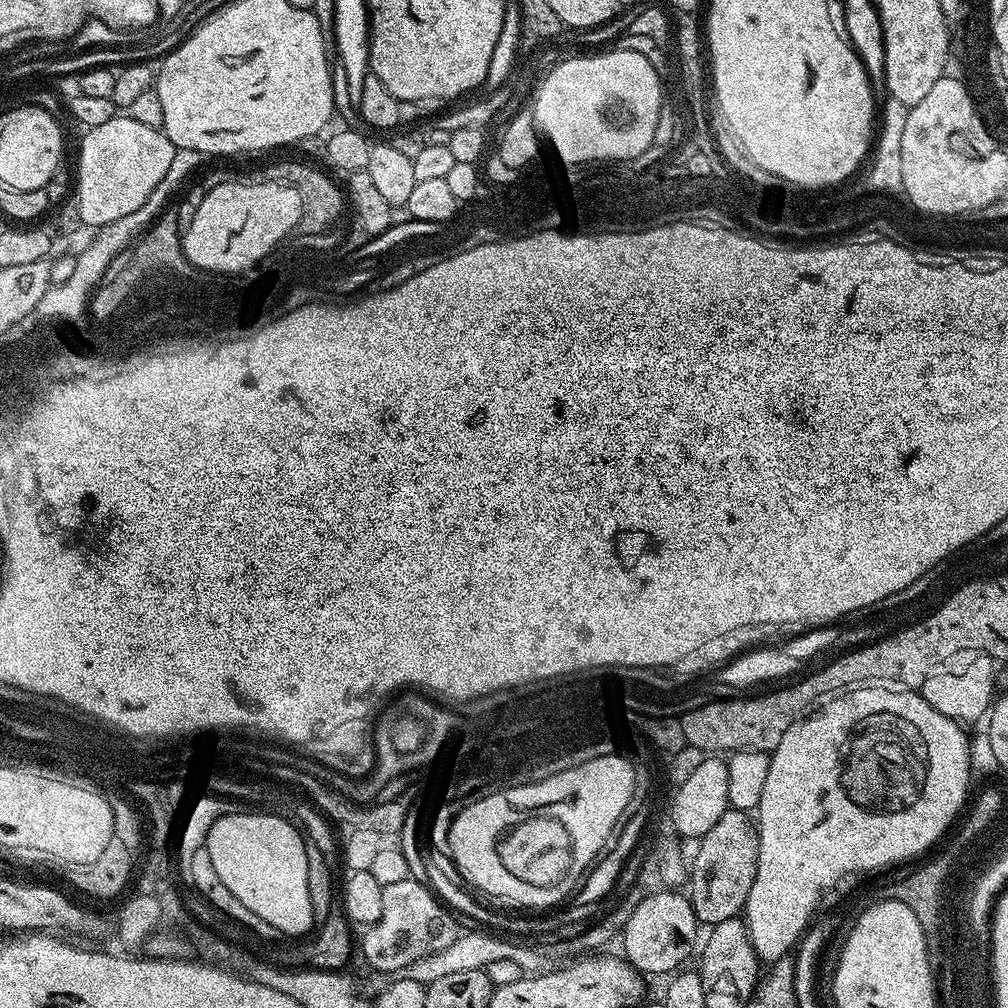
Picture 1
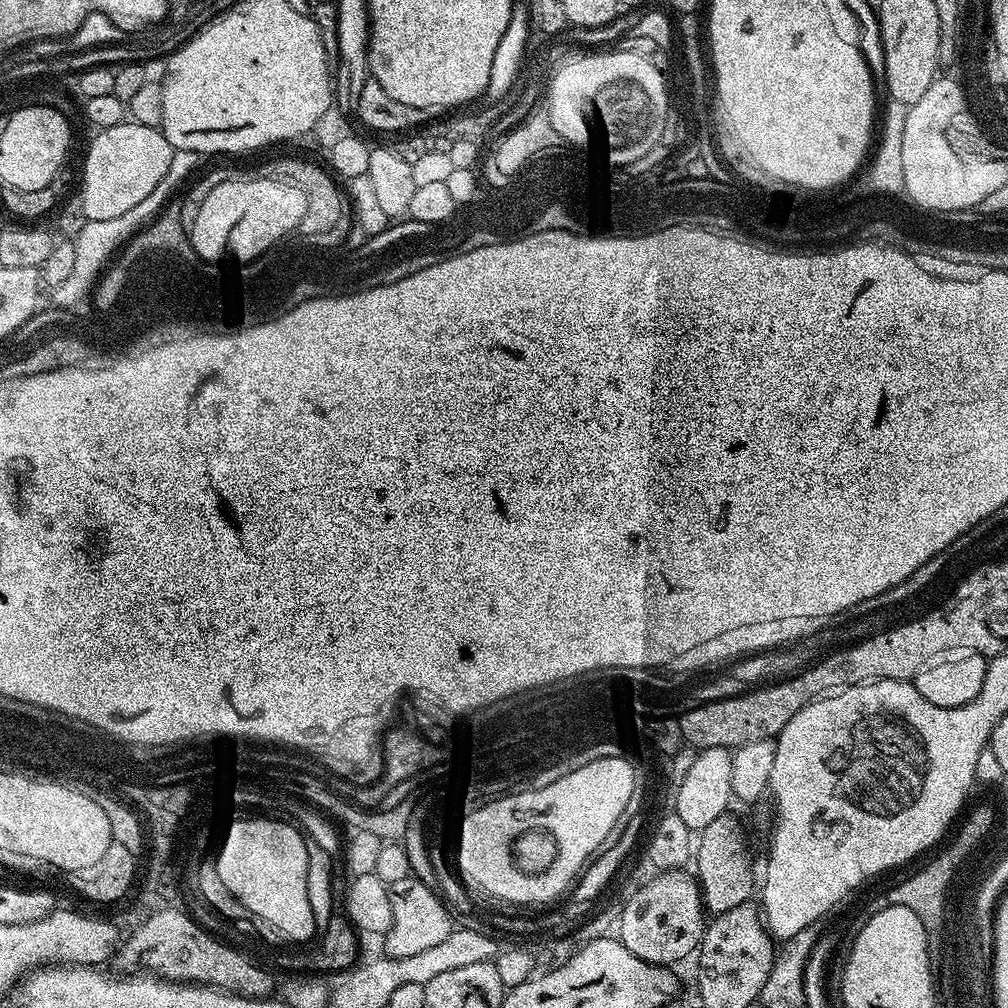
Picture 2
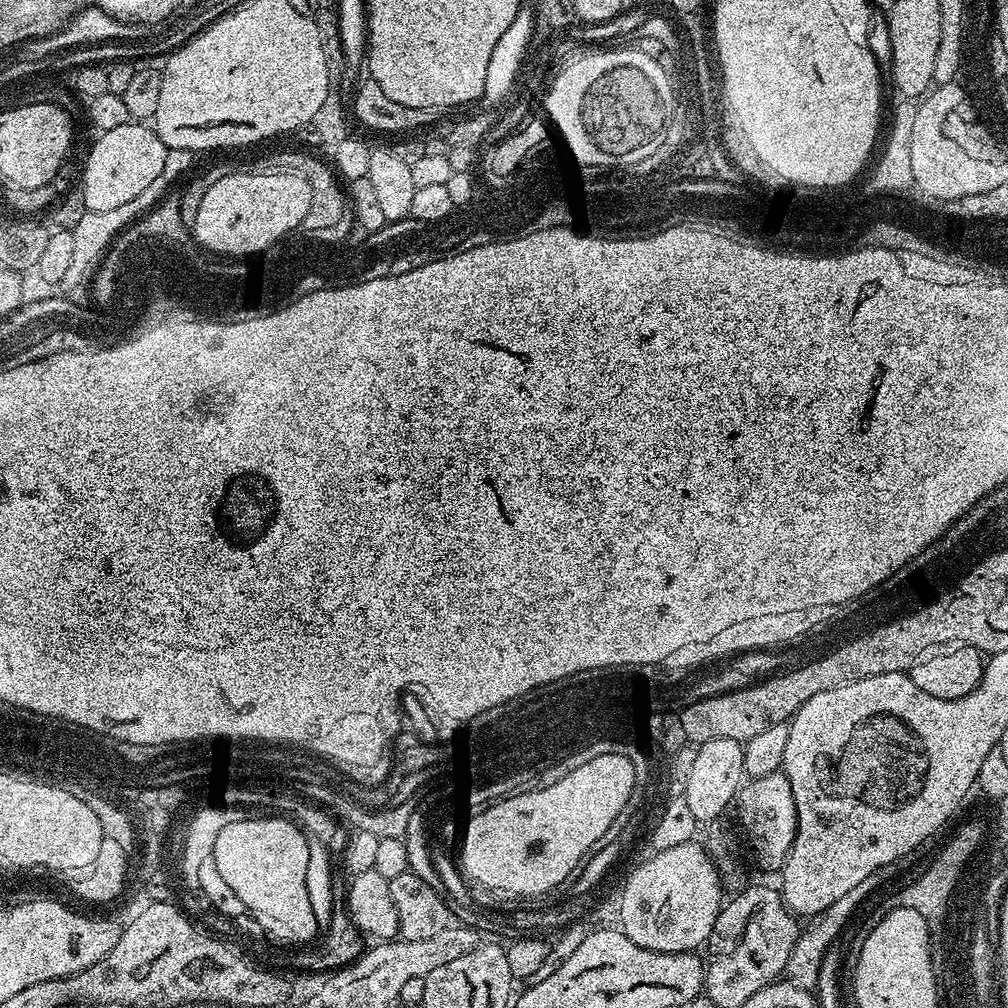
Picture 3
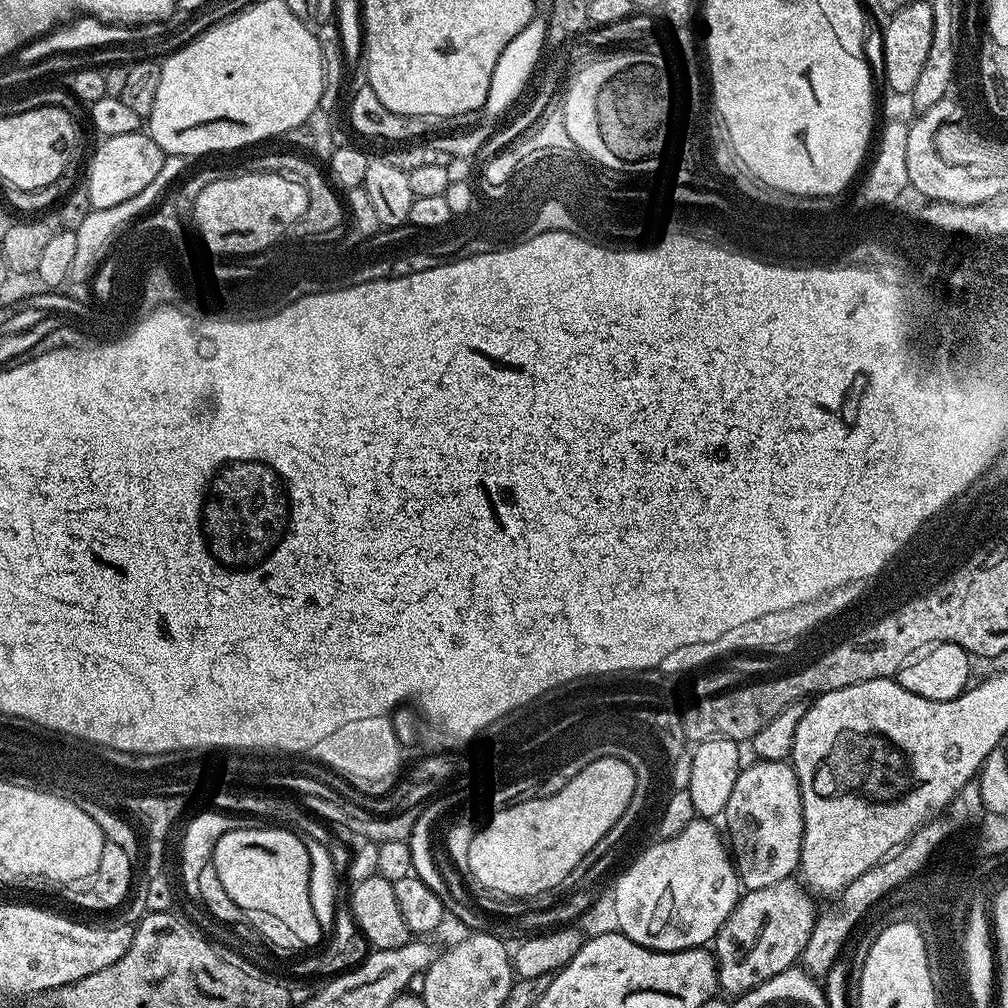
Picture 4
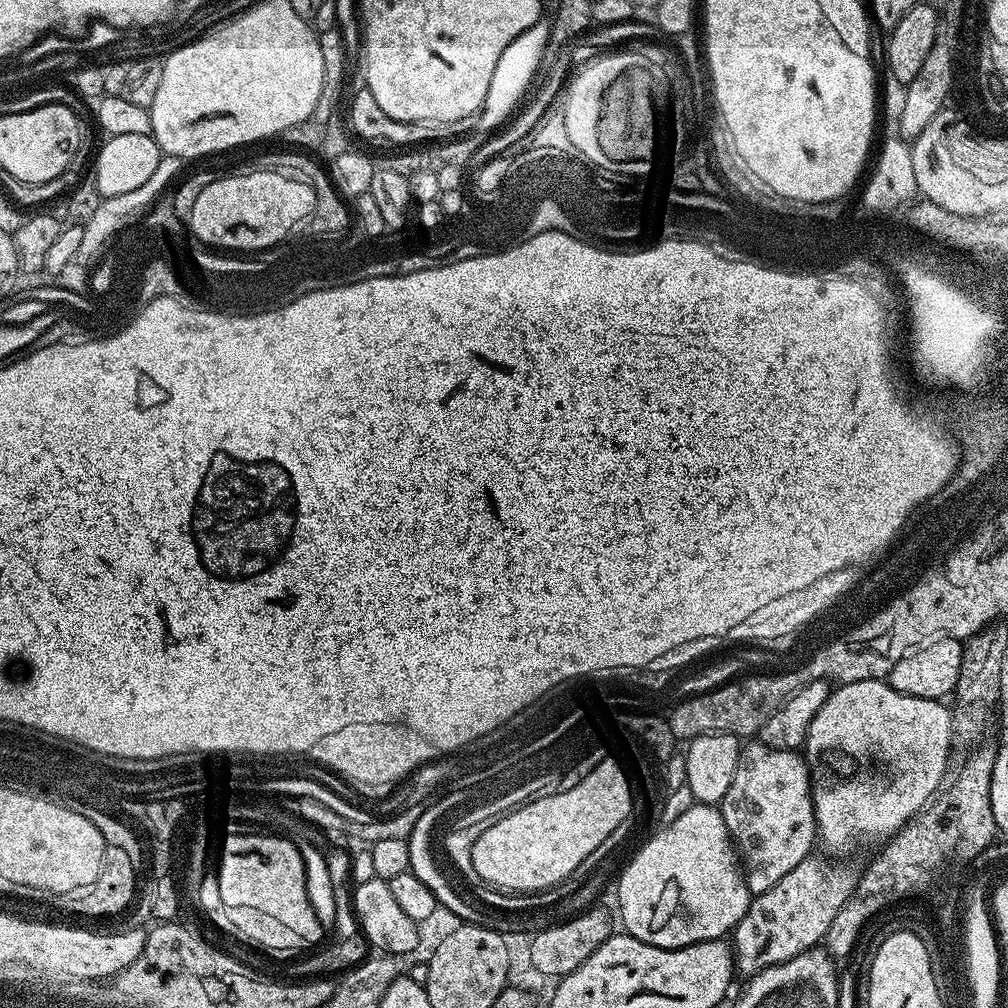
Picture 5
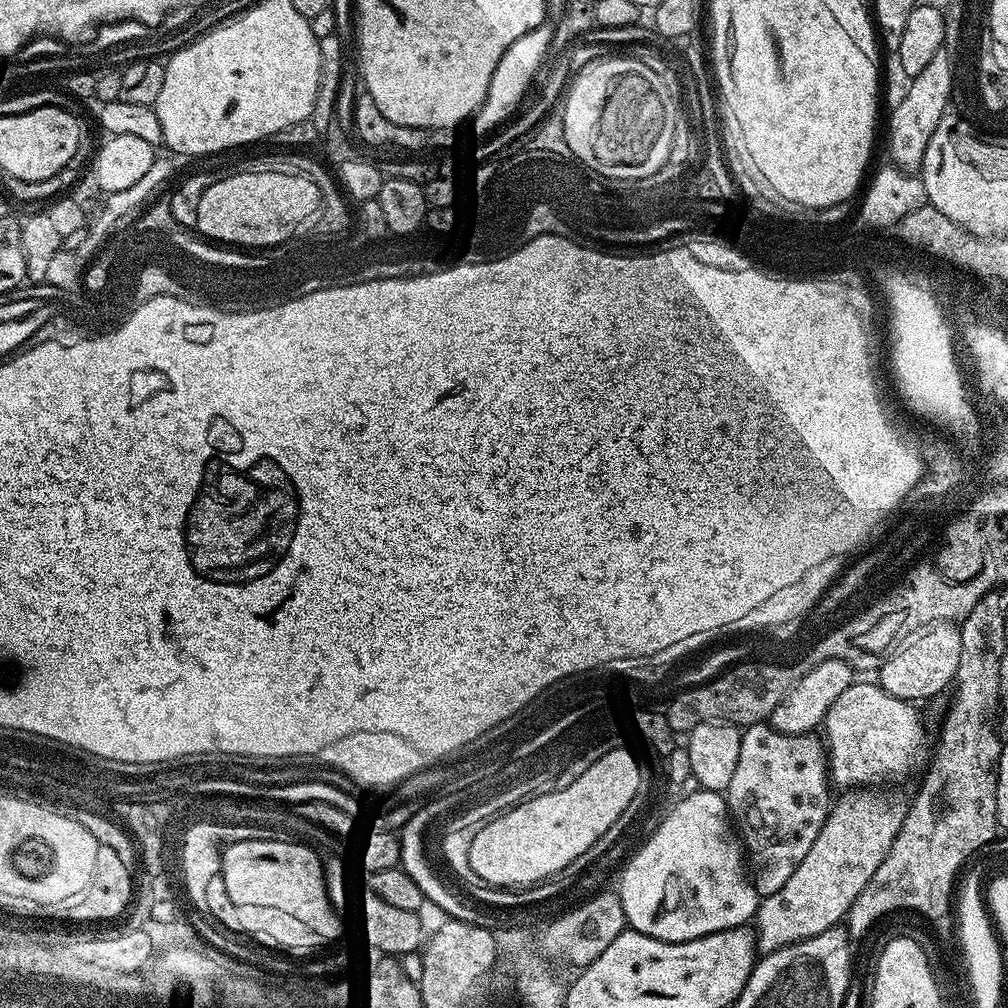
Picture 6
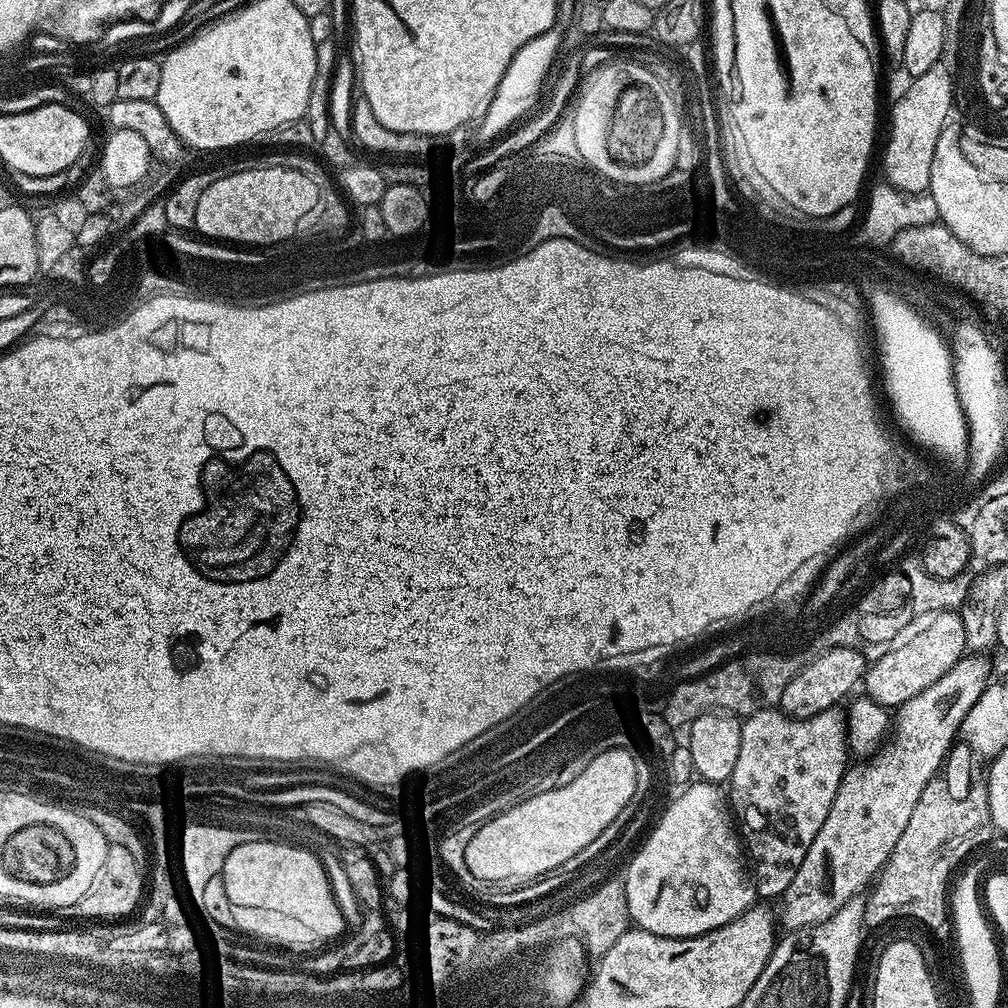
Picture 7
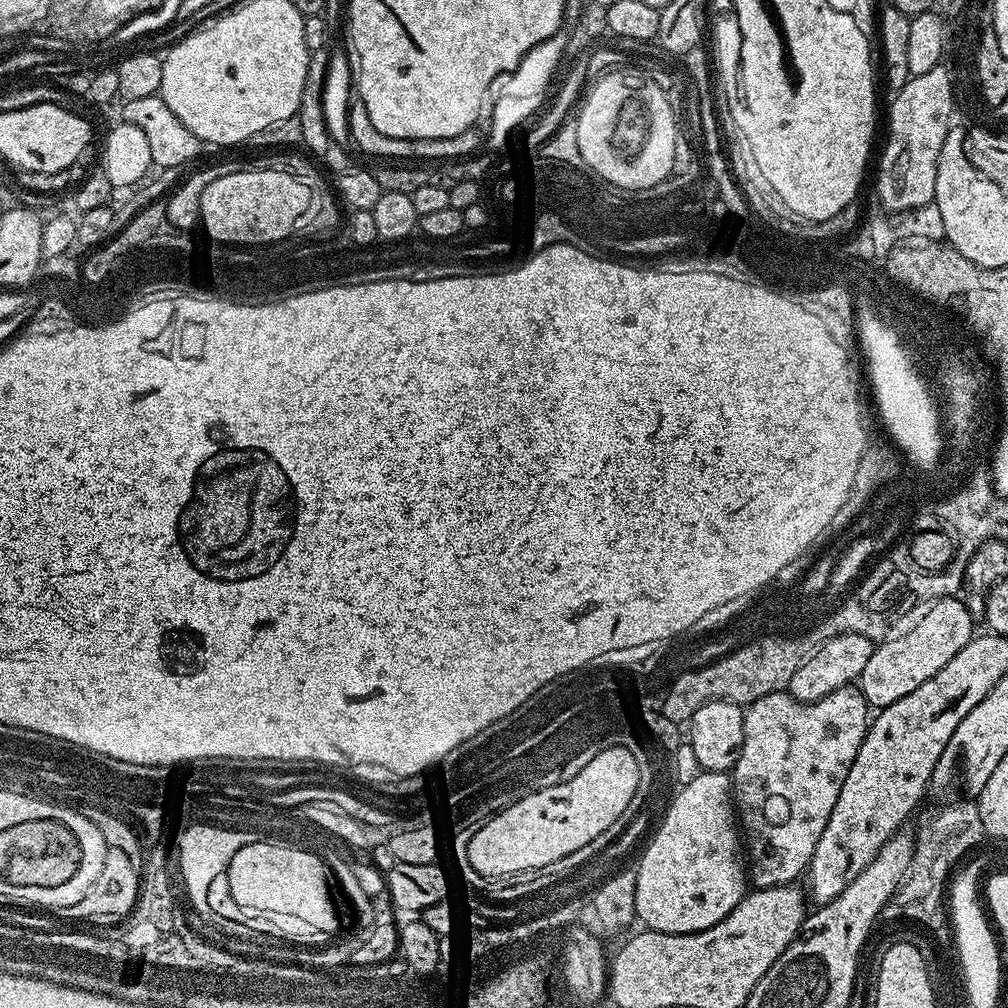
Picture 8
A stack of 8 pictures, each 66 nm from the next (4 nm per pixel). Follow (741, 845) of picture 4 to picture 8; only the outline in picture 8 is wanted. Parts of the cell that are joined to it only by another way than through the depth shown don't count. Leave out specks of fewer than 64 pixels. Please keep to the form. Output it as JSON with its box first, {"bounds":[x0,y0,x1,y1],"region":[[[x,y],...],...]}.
{"bounds":[730,686,869,888],"region":[[[856,686],[834,690],[834,694],[826,694],[826,698],[812,704],[801,704],[787,690],[767,692],[744,708],[744,741],[730,775],[738,820],[746,837],[750,880],[756,888],[792,884],[807,873],[814,846],[818,846],[818,838],[822,838],[822,830],[830,822],[830,810],[838,802],[838,793],[842,782],[846,782],[846,774],[850,774],[854,758],[858,758],[858,746],[862,746],[869,723],[868,703]]]}

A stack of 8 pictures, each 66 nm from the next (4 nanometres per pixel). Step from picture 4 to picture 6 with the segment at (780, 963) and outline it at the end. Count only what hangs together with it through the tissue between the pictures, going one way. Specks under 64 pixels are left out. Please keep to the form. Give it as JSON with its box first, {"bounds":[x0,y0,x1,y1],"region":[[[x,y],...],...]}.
{"bounds":[754,786,908,953],"region":[[[865,786],[845,791],[837,800],[835,797],[822,830],[818,830],[818,838],[814,838],[814,846],[798,862],[798,870],[790,874],[782,890],[761,899],[754,917],[756,946],[761,953],[814,938],[837,927],[847,917],[858,894],[866,890],[866,882],[874,878],[878,866],[890,854],[890,846],[894,846],[894,838],[898,838],[898,830],[902,830],[908,812],[905,801],[879,792]]]}

